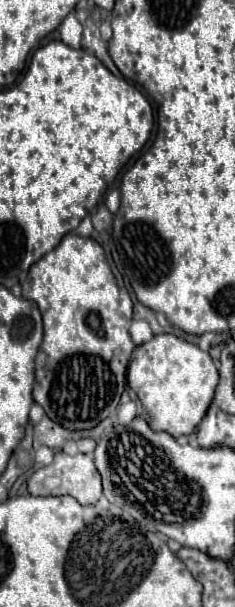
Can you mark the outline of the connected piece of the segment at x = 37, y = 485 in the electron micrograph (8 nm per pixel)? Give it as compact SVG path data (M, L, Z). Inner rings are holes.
M63 451L55 453L55 459L51 465L41 467L35 471L27 483L31 495L71 495L75 497L81 505L93 505L101 499L103 489L101 489L101 477L99 471L95 469L95 463L89 455L77 453L77 455L67 455Z

